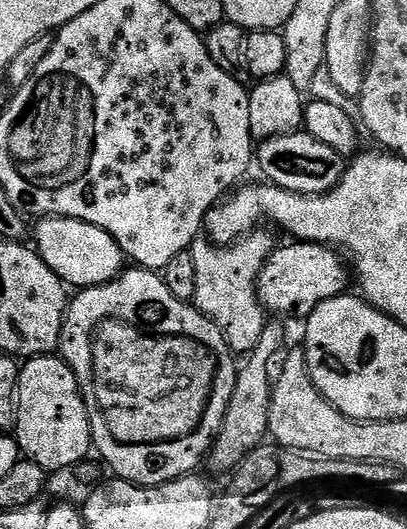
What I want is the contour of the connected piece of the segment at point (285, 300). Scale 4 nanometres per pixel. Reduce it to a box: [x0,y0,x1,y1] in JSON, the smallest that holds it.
[258,240,352,319]

